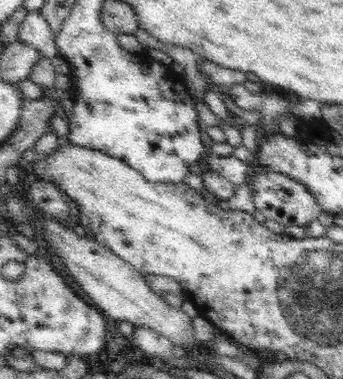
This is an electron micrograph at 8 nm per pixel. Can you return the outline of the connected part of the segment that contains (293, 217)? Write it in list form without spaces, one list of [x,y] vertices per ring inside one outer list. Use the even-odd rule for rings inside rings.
[[[263,172],[250,178],[250,191],[252,191],[252,202],[258,212],[261,212],[267,219],[276,220],[282,226],[296,224],[306,227],[312,220],[318,220],[318,216],[323,210],[316,202],[316,199],[304,184],[296,180],[274,172]]]

